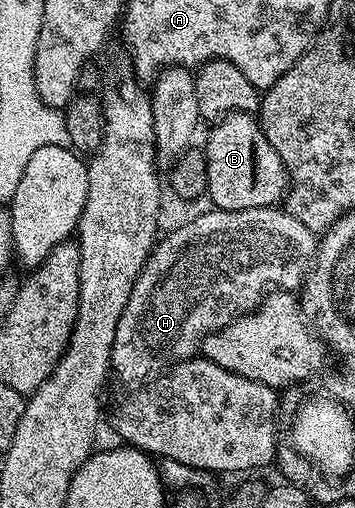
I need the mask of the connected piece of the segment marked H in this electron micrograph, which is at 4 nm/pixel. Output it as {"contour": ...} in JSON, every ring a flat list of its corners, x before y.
{"contour":[[267,205,242,211,212,207,209,210,178,226,169,237,161,236,157,240,124,308,128,312,128,325,140,321,140,339,134,353,144,353,144,367,150,367,152,375,154,367,168,371,179,362,191,361,201,352,207,334,217,333,236,318,253,312,269,291,299,290,316,256,317,234,302,227,283,207]]}

